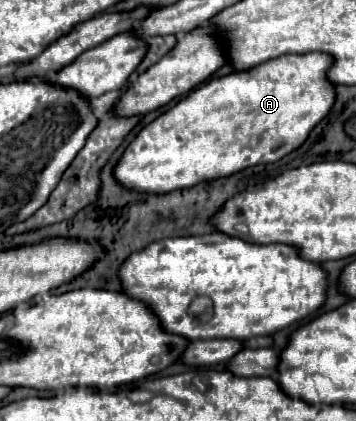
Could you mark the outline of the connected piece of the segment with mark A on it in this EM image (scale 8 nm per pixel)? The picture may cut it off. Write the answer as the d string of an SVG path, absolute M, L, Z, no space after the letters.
M320 52L298 56L284 54L250 70L208 80L138 132L114 166L114 180L126 190L168 194L172 190L192 188L198 182L230 176L256 164L278 162L296 150L308 138L310 130L330 112L334 104L334 88L326 80L326 68L330 62L332 58Z

